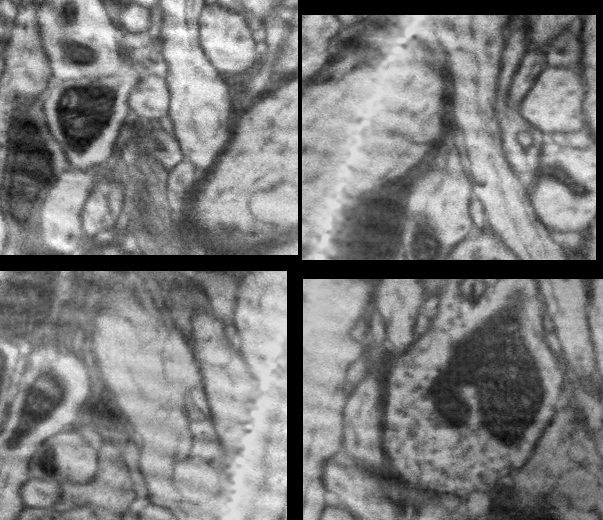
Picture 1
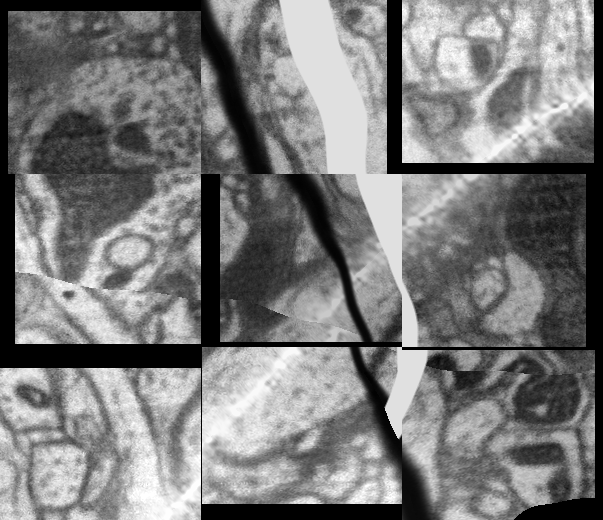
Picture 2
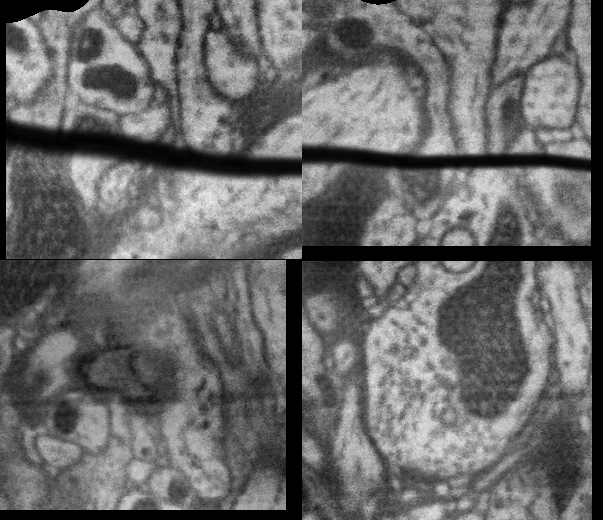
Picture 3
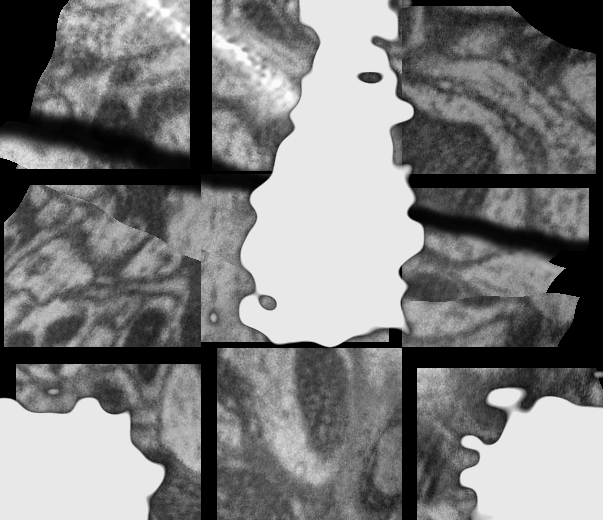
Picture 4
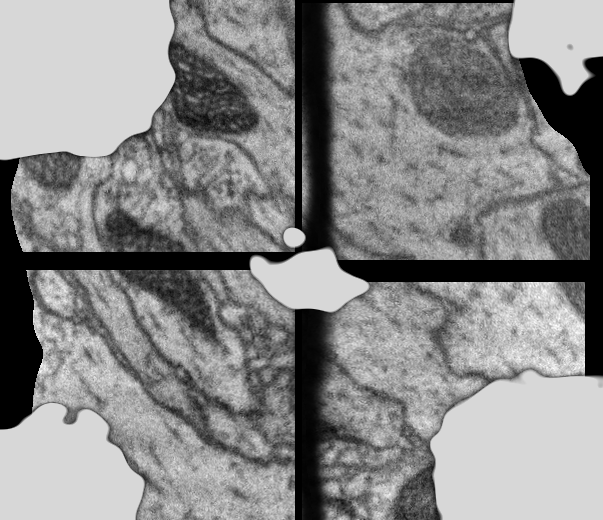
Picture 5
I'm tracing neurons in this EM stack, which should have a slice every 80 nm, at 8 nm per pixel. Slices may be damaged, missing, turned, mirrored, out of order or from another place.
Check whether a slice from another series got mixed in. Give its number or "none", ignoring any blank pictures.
5

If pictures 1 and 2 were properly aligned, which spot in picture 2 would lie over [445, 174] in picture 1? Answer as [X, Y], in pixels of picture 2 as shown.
[167, 387]

